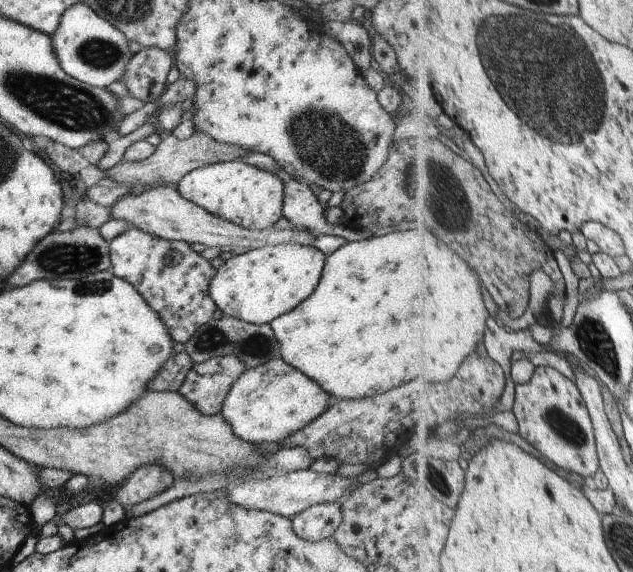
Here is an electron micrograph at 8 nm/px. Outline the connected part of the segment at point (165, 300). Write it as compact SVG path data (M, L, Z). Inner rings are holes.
M134 226L126 228L122 233L109 241L109 270L120 279L127 281L144 298L144 301L158 313L168 328L170 337L175 343L186 343L201 325L212 319L216 311L215 301L208 295L209 282L216 273L210 262L194 252L188 242L182 240L162 239L141 232Z

